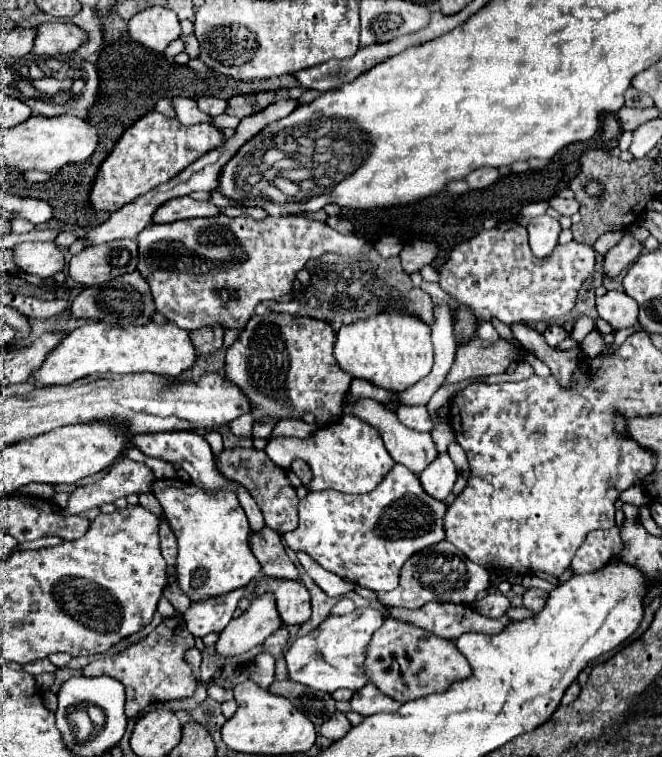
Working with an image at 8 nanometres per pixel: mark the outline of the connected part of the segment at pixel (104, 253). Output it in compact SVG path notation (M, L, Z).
M114 240L108 244L86 246L70 260L70 276L84 286L106 284L116 276L134 272L138 264L136 240Z

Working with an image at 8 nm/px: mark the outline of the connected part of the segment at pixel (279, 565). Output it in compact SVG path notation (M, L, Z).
M264 528L260 534L252 534L250 550L254 552L266 576L278 578L278 580L300 580L298 568L292 564L292 560L284 552L278 532Z

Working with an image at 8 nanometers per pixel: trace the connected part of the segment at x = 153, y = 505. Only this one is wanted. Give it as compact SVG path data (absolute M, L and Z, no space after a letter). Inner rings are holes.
M144 494L144 496L140 496L140 506L146 508L146 510L150 510L150 512L154 512L156 516L162 514L162 508L160 508L158 500L156 500L152 494Z

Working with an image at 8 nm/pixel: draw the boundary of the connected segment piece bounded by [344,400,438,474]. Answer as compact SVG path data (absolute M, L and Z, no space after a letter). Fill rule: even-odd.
M358 400L354 406L344 406L344 412L348 412L348 414L356 414L356 416L360 416L362 420L366 420L368 424L372 424L378 432L380 432L380 436L382 436L382 440L384 440L384 446L386 446L386 450L390 452L390 456L394 458L394 462L398 462L398 464L404 464L408 470L412 470L414 474L420 474L424 468L428 468L428 464L432 464L434 462L434 458L438 456L438 450L436 450L436 446L434 446L434 442L432 442L432 436L430 434L422 434L422 432L416 432L416 430L410 430L410 428L404 428L404 424L400 424L400 420L396 420L396 416L394 416L394 412L388 412L380 402L376 402L376 400Z

